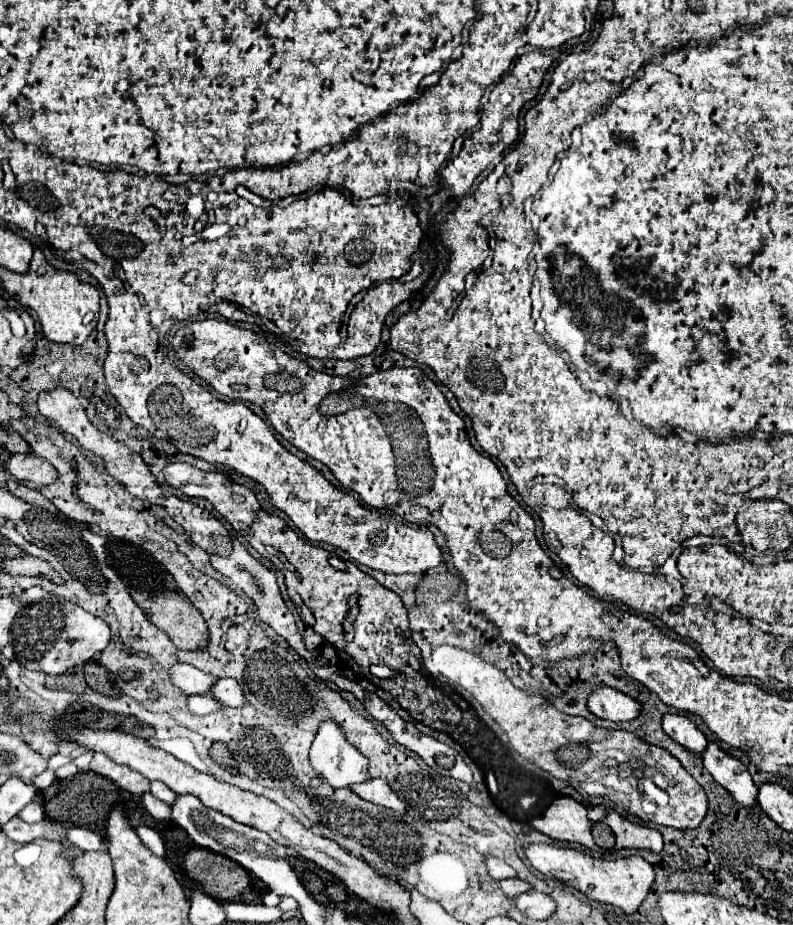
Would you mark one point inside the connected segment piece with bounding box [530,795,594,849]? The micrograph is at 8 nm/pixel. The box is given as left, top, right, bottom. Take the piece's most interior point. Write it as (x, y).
(565, 820)

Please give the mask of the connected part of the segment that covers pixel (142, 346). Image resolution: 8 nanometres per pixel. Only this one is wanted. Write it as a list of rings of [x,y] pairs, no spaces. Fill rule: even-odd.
[[[128,289],[128,301],[132,303],[132,309],[118,309],[118,319],[114,319],[114,315],[108,313],[108,321],[104,325],[104,335],[108,341],[108,357],[104,361],[104,375],[106,375],[108,389],[114,393],[118,403],[126,409],[128,417],[136,425],[146,427],[158,439],[170,441],[182,453],[200,457],[210,463],[226,465],[238,471],[240,475],[254,479],[266,489],[272,503],[292,519],[292,523],[304,533],[308,541],[324,541],[334,547],[340,547],[356,563],[362,563],[366,567],[372,567],[384,573],[396,573],[396,575],[424,573],[442,563],[442,549],[438,547],[434,535],[428,529],[414,529],[392,517],[382,517],[380,511],[376,509],[362,507],[352,495],[334,487],[316,467],[312,467],[310,463],[286,451],[278,443],[270,427],[246,405],[234,403],[234,401],[226,403],[216,399],[210,391],[198,385],[190,375],[180,371],[166,351],[158,351],[158,345],[149,345],[148,341],[142,338],[142,333],[137,327],[136,295],[130,289]]]

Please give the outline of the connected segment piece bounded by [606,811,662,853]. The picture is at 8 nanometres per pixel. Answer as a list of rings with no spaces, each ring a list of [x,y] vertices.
[[[608,811],[606,823],[614,831],[616,837],[615,849],[636,847],[636,849],[650,849],[650,851],[656,851],[656,853],[662,851],[662,835],[656,829],[632,823],[626,817],[618,815],[616,811]]]

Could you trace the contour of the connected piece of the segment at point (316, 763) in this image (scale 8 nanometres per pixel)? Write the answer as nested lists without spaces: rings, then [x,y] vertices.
[[[324,719],[320,723],[310,749],[310,763],[316,769],[316,773],[322,779],[328,779],[328,783],[336,789],[350,787],[354,783],[362,783],[368,779],[368,759],[356,747],[352,747],[352,743],[348,743],[344,729],[334,719]]]

